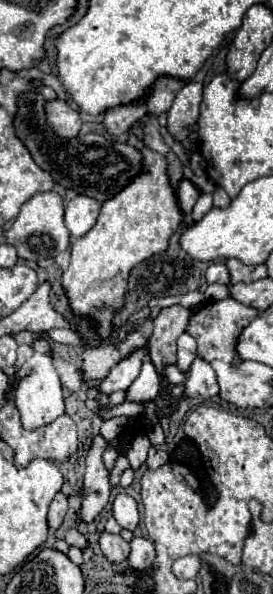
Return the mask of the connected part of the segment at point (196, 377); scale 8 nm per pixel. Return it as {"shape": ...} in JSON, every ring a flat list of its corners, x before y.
{"shape":[[196,357,190,371,186,373,186,383,184,383,184,395,186,397,216,397,218,395,218,383,216,383,216,375,214,369,202,359]]}

